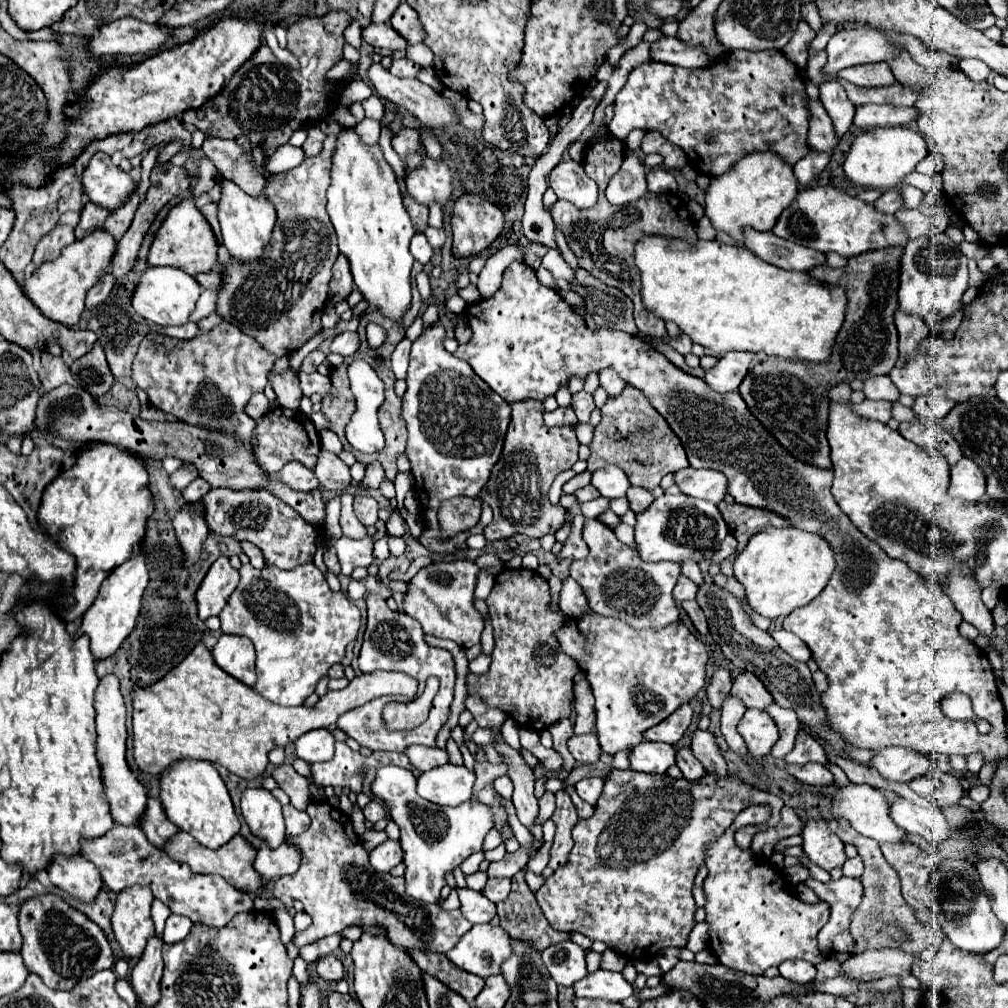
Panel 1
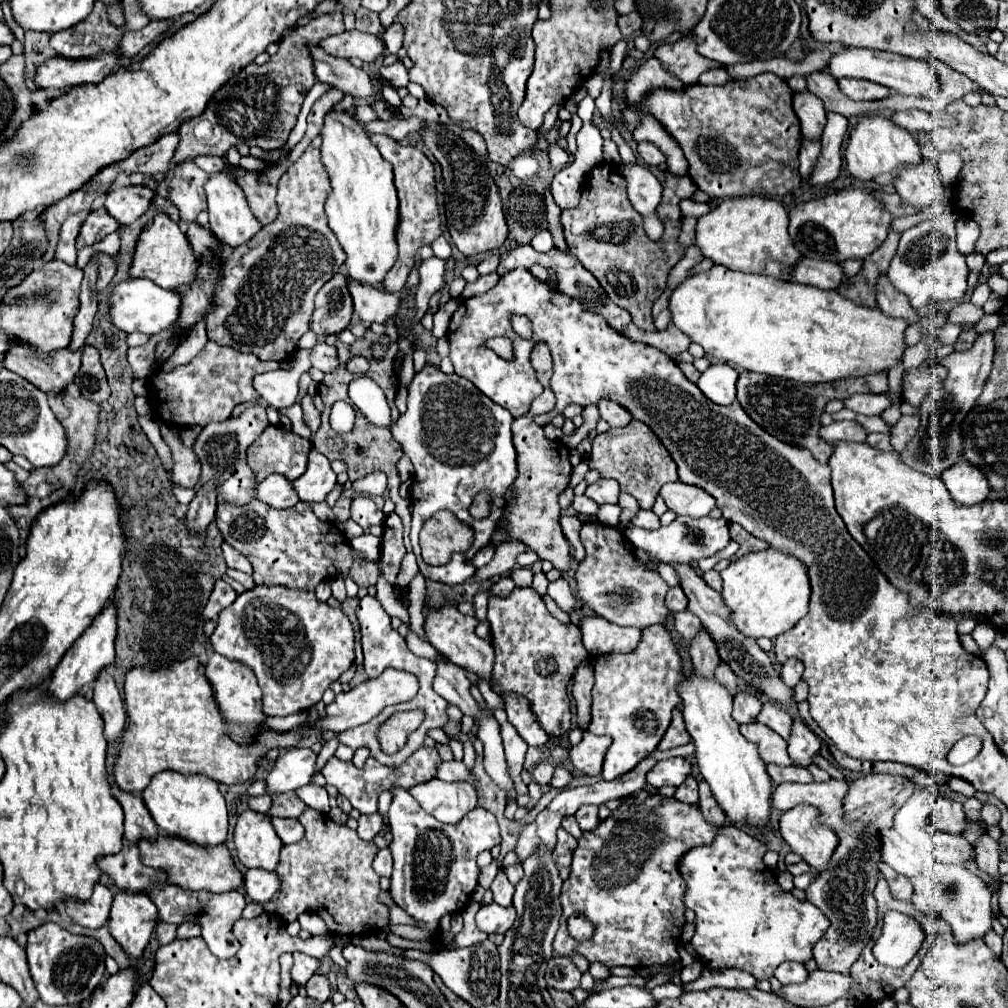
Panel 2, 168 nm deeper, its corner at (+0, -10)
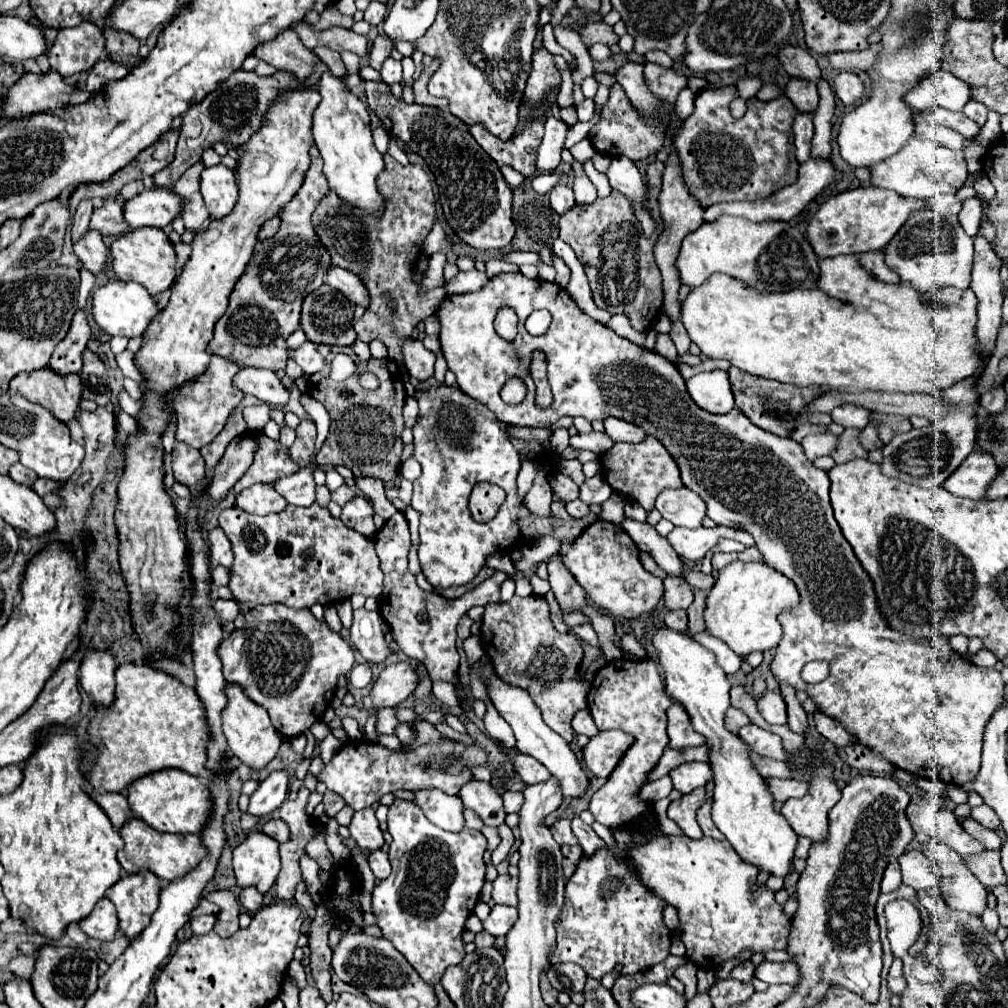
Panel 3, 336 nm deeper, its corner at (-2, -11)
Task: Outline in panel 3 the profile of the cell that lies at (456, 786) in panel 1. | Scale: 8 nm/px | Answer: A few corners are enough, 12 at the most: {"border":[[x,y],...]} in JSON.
{"border":[[415,790],[415,802],[439,828],[465,826],[463,802],[443,790]]}

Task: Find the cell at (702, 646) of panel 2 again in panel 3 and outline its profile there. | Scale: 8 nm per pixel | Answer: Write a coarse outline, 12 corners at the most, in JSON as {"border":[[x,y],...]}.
{"border":[[695,590],[695,602],[687,610],[689,636],[705,632],[705,592]]}

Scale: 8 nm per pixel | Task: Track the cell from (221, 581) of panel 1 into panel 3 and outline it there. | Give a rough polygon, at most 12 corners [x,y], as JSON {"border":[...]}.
{"border":[[217,598],[213,608],[221,620],[235,620],[237,602]]}

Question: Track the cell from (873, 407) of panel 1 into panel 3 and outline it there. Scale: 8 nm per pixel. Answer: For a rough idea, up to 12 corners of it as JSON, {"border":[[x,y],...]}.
{"border":[[825,434],[805,436],[801,440],[807,458],[831,454],[839,436]]}

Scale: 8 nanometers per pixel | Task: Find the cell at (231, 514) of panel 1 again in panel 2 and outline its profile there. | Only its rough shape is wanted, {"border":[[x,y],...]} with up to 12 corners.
{"border":[[217,503],[255,585],[313,591],[379,579],[307,503]]}

